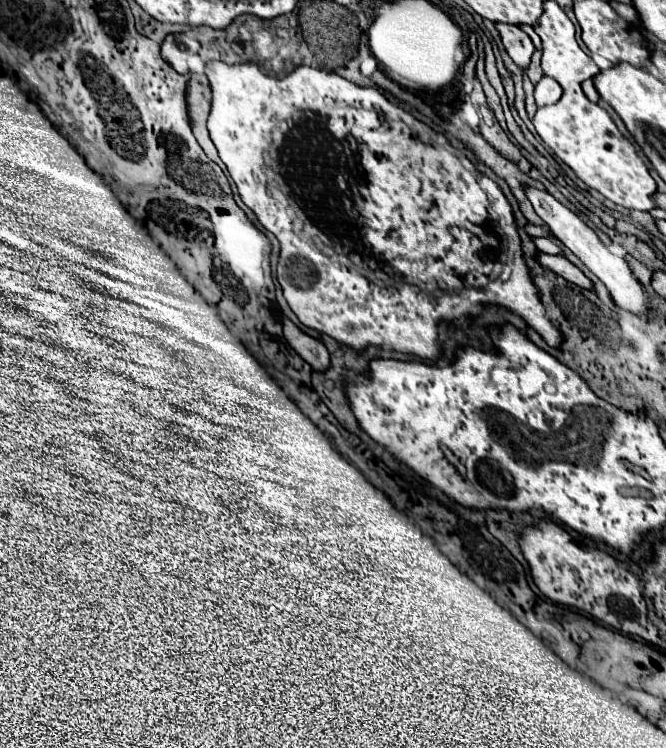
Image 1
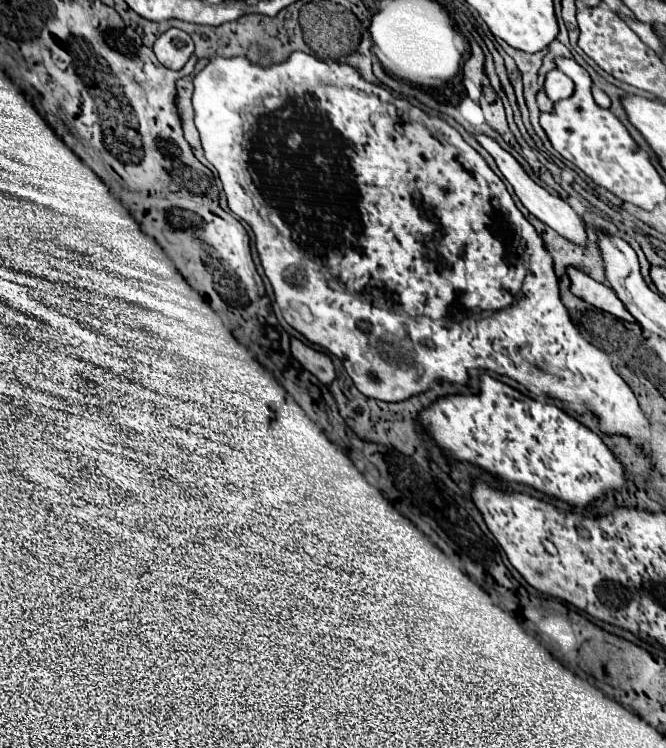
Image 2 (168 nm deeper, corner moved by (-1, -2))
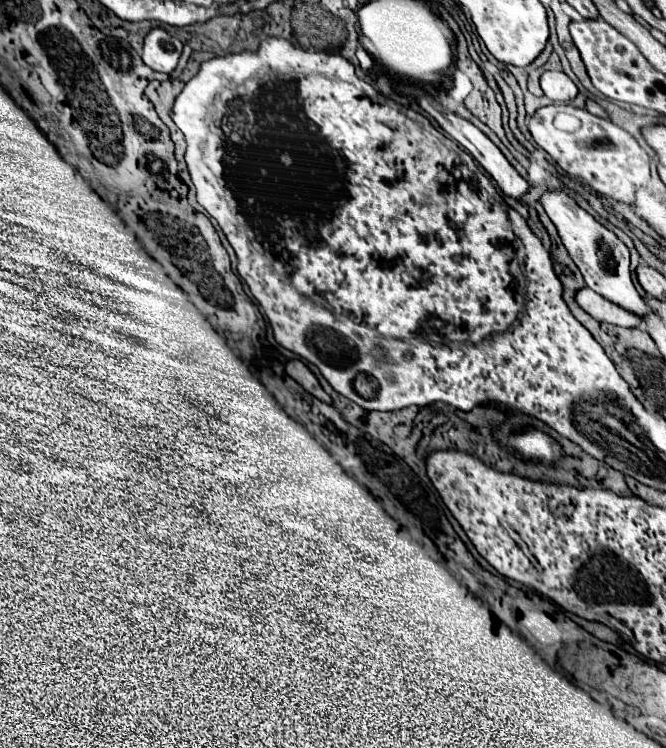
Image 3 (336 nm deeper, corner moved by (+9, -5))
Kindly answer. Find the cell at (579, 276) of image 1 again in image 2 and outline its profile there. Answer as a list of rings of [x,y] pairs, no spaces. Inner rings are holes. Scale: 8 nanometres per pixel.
[[[568,268],[568,278],[570,278],[570,288],[572,288],[572,292],[574,292],[578,298],[582,298],[584,302],[588,302],[588,304],[592,304],[592,306],[596,306],[596,308],[600,308],[600,310],[616,316],[618,320],[636,322],[634,316],[632,316],[632,314],[626,310],[626,306],[620,302],[620,298],[616,298],[616,294],[614,294],[608,286],[592,280],[590,276],[582,274],[582,272],[576,270],[576,268]]]

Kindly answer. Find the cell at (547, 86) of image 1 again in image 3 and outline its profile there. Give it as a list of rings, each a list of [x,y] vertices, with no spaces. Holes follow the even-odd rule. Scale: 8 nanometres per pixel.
[[[544,71],[544,75],[540,77],[540,85],[544,95],[556,103],[568,103],[578,95],[578,87],[574,85],[574,81],[560,71]]]

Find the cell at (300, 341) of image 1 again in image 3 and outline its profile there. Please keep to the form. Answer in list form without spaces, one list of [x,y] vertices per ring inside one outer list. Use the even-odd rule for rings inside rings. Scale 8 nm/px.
[[[292,359],[292,361],[288,361],[288,363],[286,363],[286,373],[288,373],[292,379],[296,379],[296,381],[298,381],[310,395],[318,397],[320,401],[330,403],[330,397],[328,397],[328,393],[320,387],[316,375],[314,375],[314,373],[312,373],[300,359]]]

